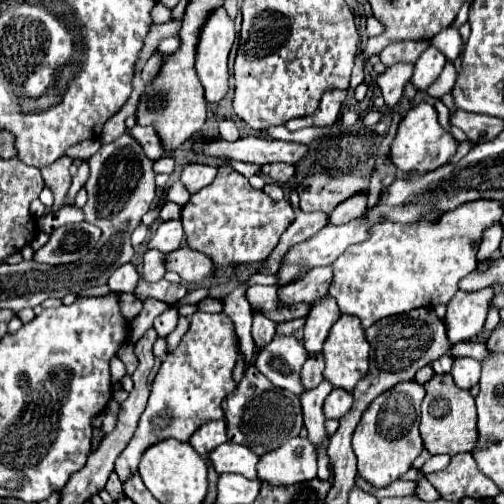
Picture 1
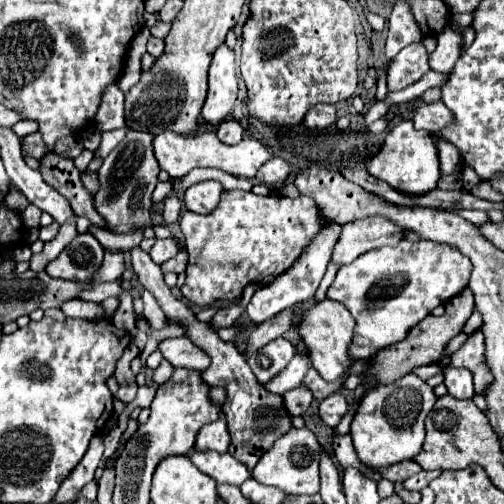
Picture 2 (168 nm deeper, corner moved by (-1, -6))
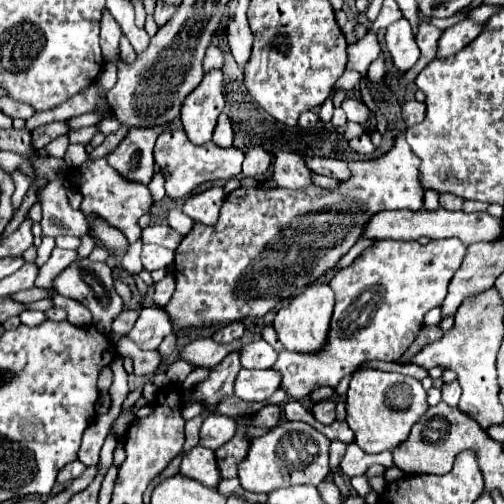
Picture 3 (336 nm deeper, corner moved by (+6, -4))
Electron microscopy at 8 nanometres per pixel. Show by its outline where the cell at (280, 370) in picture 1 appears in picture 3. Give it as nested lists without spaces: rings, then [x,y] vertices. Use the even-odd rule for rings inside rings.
[[[262,338],[244,344],[238,350],[238,354],[240,354],[242,368],[270,368],[278,356],[278,352]]]

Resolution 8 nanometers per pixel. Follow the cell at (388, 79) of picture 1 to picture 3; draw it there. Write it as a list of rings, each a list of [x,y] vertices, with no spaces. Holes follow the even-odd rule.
[[[400,18],[400,20],[396,20],[394,24],[388,26],[388,30],[386,30],[386,46],[390,50],[394,66],[400,72],[408,72],[416,64],[416,60],[420,56],[418,44],[414,42],[414,36],[412,36],[410,22],[406,18]]]

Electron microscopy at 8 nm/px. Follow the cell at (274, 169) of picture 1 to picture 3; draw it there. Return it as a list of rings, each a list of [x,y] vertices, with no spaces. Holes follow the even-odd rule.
[[[262,146],[248,148],[244,164],[242,164],[242,174],[244,176],[262,176],[268,172],[270,162],[272,162],[272,156]]]

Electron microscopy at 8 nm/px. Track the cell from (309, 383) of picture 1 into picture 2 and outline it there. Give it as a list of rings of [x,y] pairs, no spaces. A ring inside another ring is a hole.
[[[297,386],[289,392],[285,392],[283,400],[287,402],[287,410],[291,412],[291,416],[299,416],[299,414],[305,414],[305,410],[309,408],[313,394],[307,386]]]

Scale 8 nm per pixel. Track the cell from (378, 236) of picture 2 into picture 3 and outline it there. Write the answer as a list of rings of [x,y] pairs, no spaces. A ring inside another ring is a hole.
[[[438,208],[436,212],[428,210],[384,210],[370,218],[364,238],[376,238],[376,240],[418,240],[420,236],[428,236],[430,240],[442,240],[442,238],[460,238],[466,246],[474,242],[492,242],[492,238],[500,238],[500,218],[492,218],[486,212],[474,212],[466,214],[462,210],[450,212],[444,208]]]

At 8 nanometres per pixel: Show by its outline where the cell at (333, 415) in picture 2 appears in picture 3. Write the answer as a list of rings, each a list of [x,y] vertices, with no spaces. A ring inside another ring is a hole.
[[[322,400],[322,402],[314,404],[312,416],[314,416],[320,424],[332,424],[332,422],[336,420],[336,416],[334,416],[334,402],[332,402],[332,400]]]

